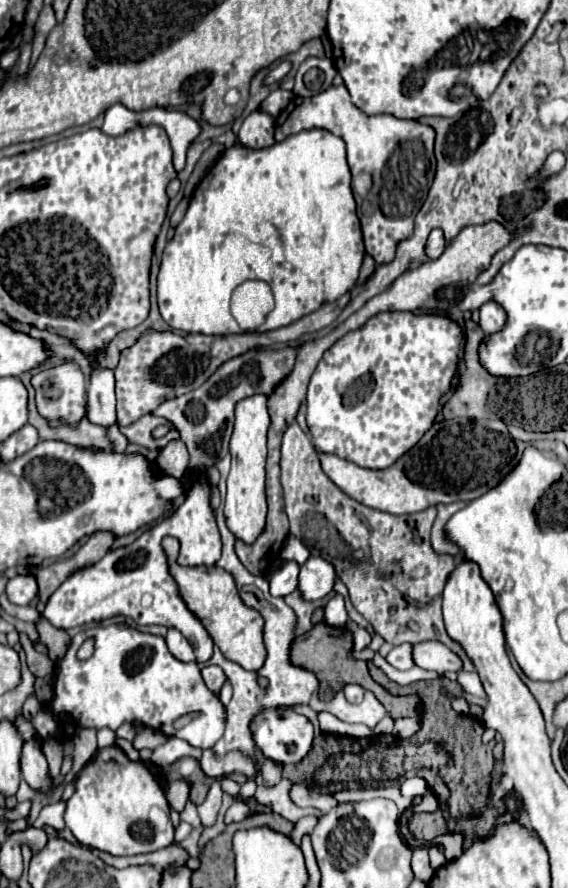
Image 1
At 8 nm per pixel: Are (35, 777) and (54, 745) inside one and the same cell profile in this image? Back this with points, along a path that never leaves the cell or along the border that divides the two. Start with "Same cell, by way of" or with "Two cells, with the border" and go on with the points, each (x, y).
Two cells, with the border (42, 740), (44, 755), (46, 756), (48, 762), (48, 775), (49, 778), (53, 779)

